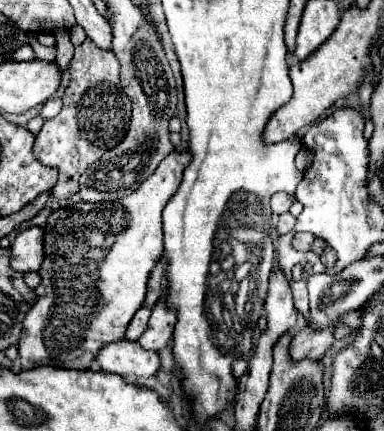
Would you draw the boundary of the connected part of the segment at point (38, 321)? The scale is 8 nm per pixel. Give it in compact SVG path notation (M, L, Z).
M186 152L168 154L154 174L146 178L132 194L114 202L76 202L72 206L54 210L48 216L44 226L44 262L38 270L40 284L34 288L36 300L24 318L18 342L24 370L38 364L86 370L96 358L100 346L124 338L128 322L144 304L148 276L154 264L162 258L162 210L170 200L170 194L178 190L184 166Z

